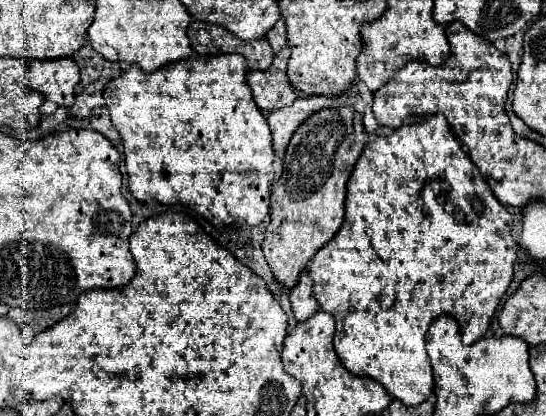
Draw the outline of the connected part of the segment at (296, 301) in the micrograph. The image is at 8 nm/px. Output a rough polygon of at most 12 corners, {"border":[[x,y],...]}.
{"border":[[307,275],[291,289],[289,301],[297,321],[305,321],[319,311]]}

